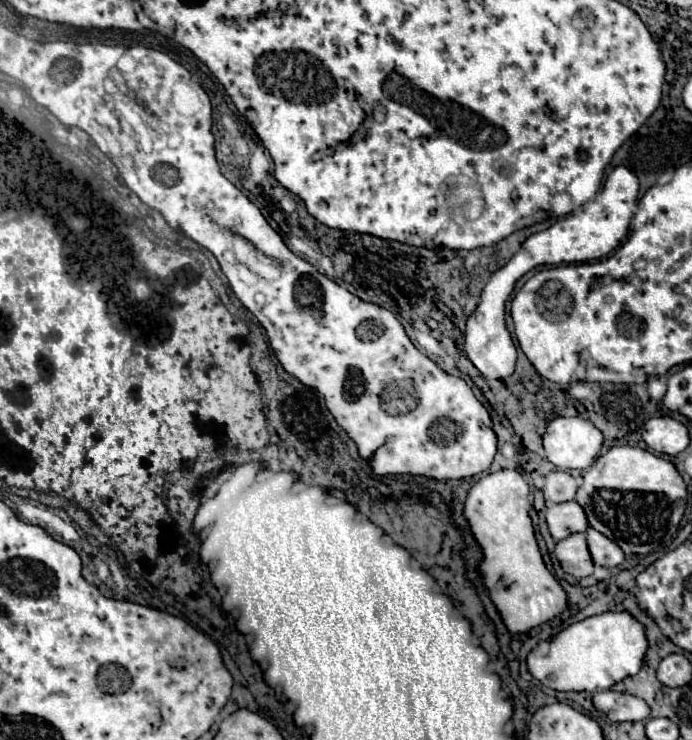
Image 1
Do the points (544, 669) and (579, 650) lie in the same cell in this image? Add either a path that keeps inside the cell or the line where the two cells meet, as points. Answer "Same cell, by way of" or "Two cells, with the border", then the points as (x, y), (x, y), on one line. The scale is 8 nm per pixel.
Same cell, by way of (562, 662)

